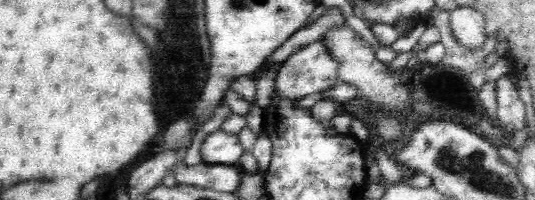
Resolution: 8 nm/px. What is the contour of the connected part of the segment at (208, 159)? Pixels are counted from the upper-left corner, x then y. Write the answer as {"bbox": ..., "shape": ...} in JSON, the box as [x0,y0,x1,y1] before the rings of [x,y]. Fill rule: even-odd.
{"bbox":[200,129,243,166],"shape":[[[220,129],[207,135],[200,148],[202,161],[209,165],[237,166],[243,151],[237,135]]]}

